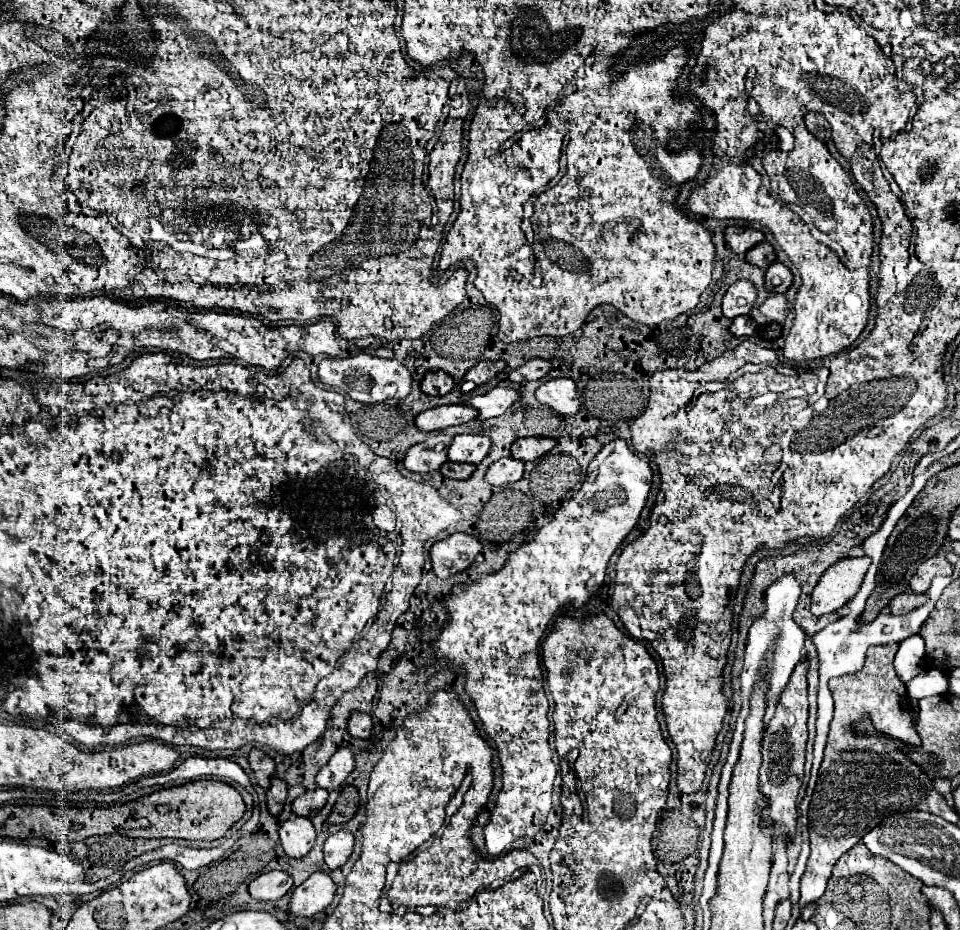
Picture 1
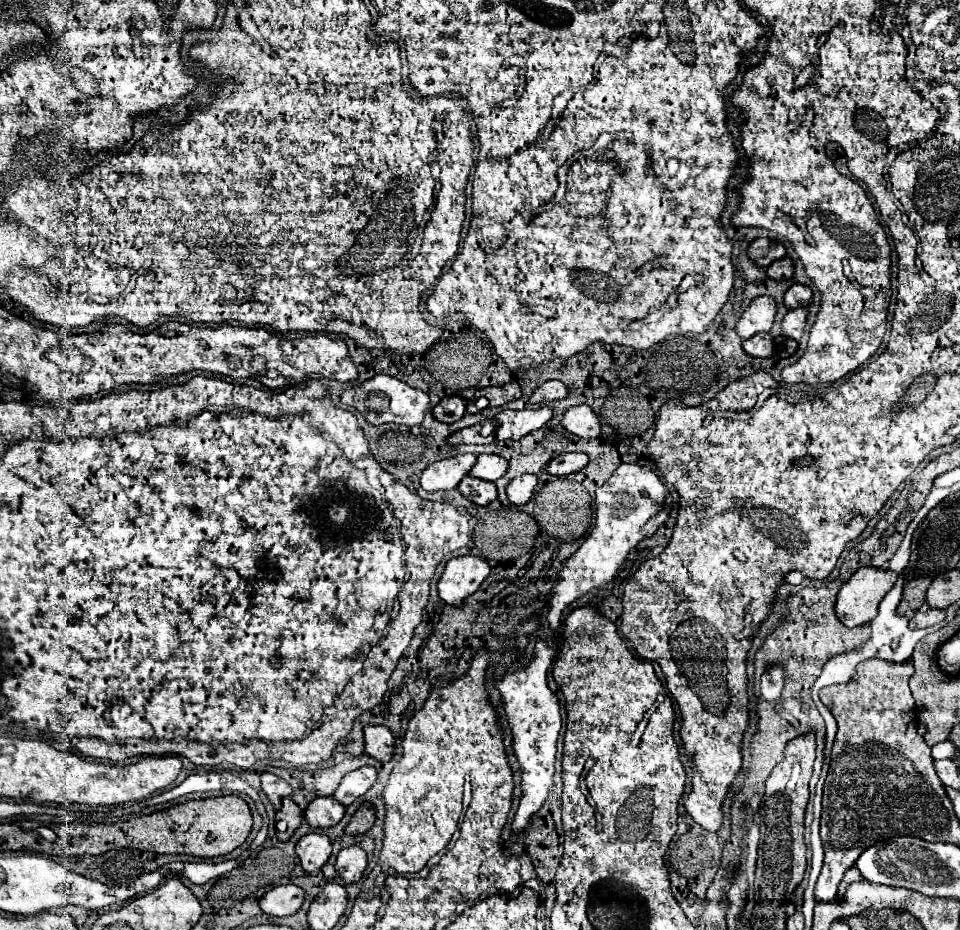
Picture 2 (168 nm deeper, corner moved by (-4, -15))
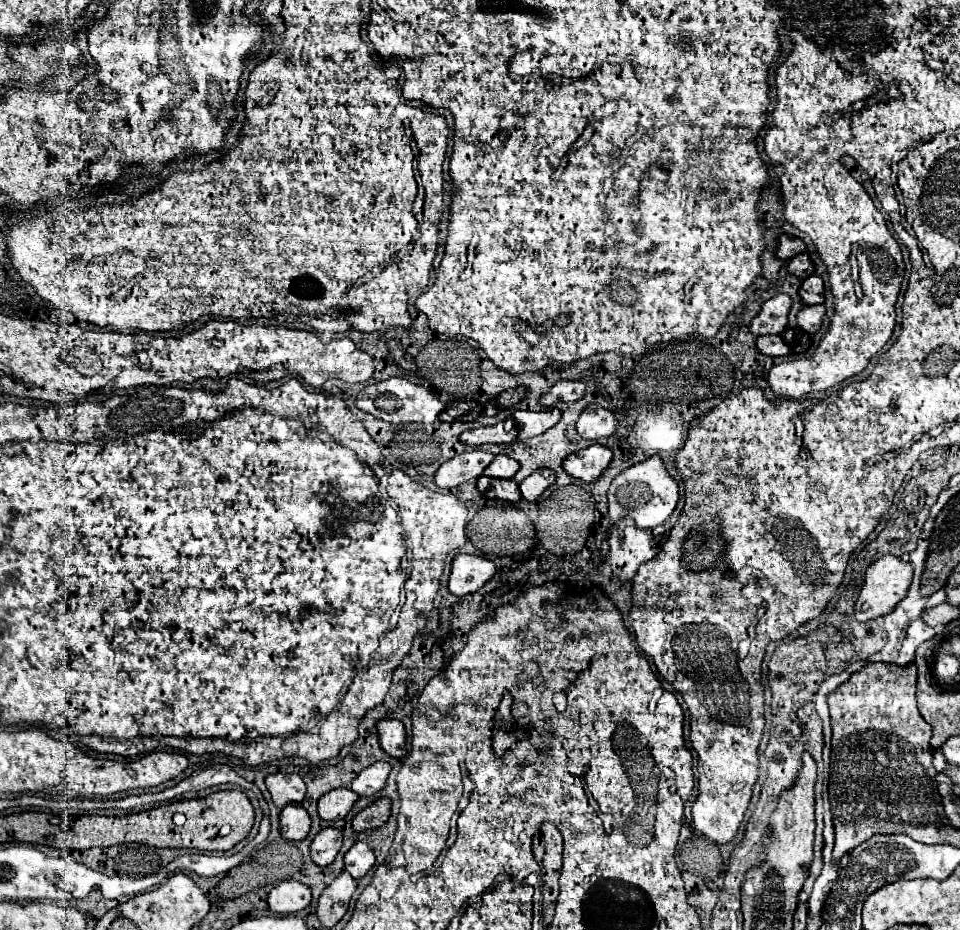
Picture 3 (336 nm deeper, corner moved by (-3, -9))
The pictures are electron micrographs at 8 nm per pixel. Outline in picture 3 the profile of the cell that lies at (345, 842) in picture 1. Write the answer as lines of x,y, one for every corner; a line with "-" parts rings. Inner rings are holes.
358,841
358,843
354,843
354,847
346,853
346,857
344,857
344,863
346,863
346,871
354,877
354,879
362,879
370,869
372,869
372,865
374,865
374,851
366,845
366,843
362,843
362,841

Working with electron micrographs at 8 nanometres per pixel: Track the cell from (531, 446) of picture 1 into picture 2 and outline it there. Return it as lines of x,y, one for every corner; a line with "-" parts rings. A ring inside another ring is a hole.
565,453
565,455
559,455
555,459
551,459
545,467
545,471
549,475
557,475
557,477
563,477
563,475
569,475
573,471
579,471
581,467
587,465
587,455
583,453

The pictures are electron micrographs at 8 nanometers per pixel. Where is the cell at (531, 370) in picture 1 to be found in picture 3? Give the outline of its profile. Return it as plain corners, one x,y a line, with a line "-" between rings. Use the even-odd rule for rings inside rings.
558,381
546,395
540,397
540,405
554,407
556,401
564,401
564,403
580,401
584,393
586,393
584,381

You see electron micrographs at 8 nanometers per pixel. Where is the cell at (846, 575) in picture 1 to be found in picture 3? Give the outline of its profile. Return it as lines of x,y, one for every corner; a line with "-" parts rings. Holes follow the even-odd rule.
884,555
866,571
866,583
856,601
856,619
872,621
894,611
910,589
914,567
894,555

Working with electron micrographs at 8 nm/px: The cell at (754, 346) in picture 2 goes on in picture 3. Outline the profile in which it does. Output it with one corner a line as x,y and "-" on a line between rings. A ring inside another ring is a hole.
766,335
758,337
758,349
768,357
784,357
790,353
788,345
782,341
780,335

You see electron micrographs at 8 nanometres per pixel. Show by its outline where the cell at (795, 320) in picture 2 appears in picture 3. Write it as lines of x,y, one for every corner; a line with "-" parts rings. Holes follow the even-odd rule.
806,305
800,313
798,313
798,325
806,331
806,333
816,333
822,327
822,317
826,313
824,305

